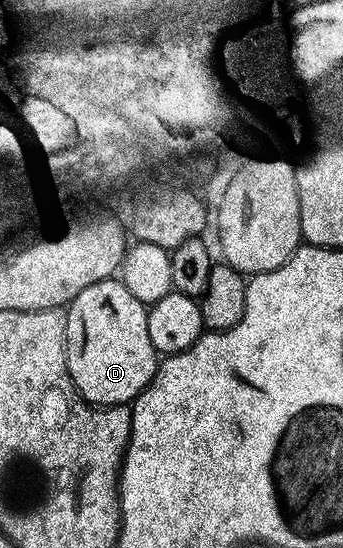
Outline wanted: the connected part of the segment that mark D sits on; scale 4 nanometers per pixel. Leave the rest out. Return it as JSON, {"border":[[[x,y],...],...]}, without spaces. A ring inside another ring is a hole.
{"border":[[[111,278],[98,281],[92,286],[88,286],[87,289],[82,290],[80,294],[76,294],[74,300],[71,300],[68,307],[65,309],[65,313],[66,361],[68,362],[68,374],[72,378],[76,390],[86,399],[86,403],[95,406],[113,406],[116,404],[129,405],[131,402],[137,400],[138,395],[150,385],[150,379],[158,372],[158,365],[160,363],[160,353],[152,346],[152,337],[148,335],[147,305],[142,304],[140,298],[136,298],[136,294],[132,294],[132,290],[128,290],[128,286],[122,284],[121,279]]]}

